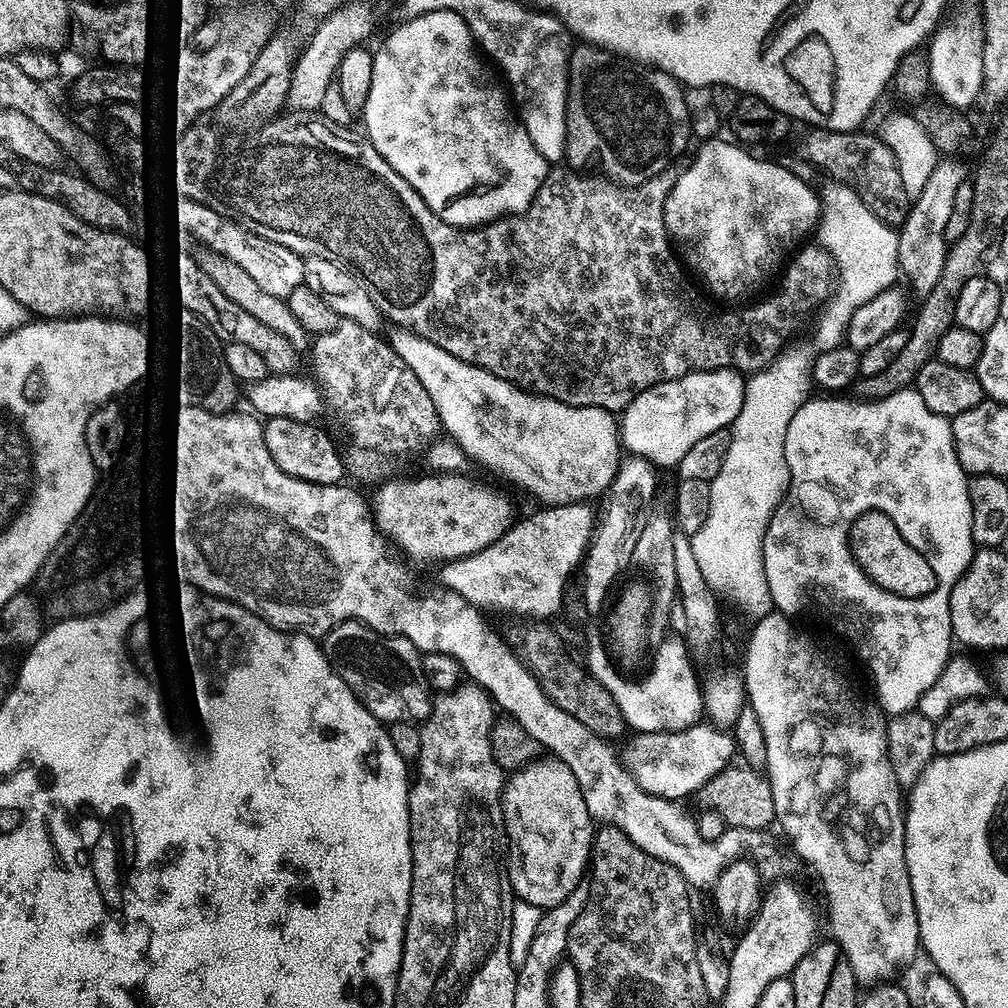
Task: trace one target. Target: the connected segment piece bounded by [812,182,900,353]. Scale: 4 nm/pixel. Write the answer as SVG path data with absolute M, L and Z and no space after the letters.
M828 182L824 189L819 189L818 236L819 232L820 244L824 247L821 249L831 256L838 277L834 291L815 317L816 333L812 344L817 353L822 353L845 343L848 323L858 306L866 306L870 298L897 283L900 259L897 233L869 210L851 184Z

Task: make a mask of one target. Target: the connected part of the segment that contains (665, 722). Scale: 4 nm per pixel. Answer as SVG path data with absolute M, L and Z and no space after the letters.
M672 634L660 641L651 657L652 673L645 680L636 678L633 684L624 684L624 679L616 680L616 692L620 692L618 710L622 710L624 723L629 729L636 732L684 732L701 723L704 716L702 684L698 676L696 680L696 672L692 669L689 645L677 636Z

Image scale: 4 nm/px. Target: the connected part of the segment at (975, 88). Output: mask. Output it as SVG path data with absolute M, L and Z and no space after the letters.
M979 3L964 4L952 16L952 21L941 23L927 47L931 87L943 98L943 103L957 110L965 110L982 96L982 50L984 49L984 18Z

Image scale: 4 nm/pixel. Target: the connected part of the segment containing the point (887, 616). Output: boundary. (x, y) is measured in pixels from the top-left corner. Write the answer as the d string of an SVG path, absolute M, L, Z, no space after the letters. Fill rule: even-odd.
M915 387L903 388L894 394L890 394L881 400L836 400L840 398L828 398L832 400L816 400L809 398L790 418L790 426L786 426L786 466L790 470L790 482L788 492L784 495L782 503L776 507L770 518L770 526L764 535L764 569L766 570L766 582L770 586L770 594L775 611L785 614L796 614L799 608L808 608L812 603L821 604L832 616L837 616L836 628L849 640L856 644L856 652L864 659L866 667L872 671L872 680L876 683L876 696L881 709L889 717L897 716L902 712L909 712L919 705L922 694L934 684L938 674L948 665L950 653L948 650L954 645L952 623L950 622L950 594L958 582L958 578L964 573L966 566L972 561L974 545L972 543L972 511L970 510L970 494L968 493L969 473L960 465L960 459L956 453L956 443L952 437L952 422L949 417L942 414L934 414L926 402L922 402L922 394L918 394ZM863 512L884 512L892 519L894 526L898 526L898 534L930 562L930 570L934 570L936 585L930 594L918 598L899 599L889 593L880 591L877 584L872 583L869 576L860 569L853 552L848 548L848 531L854 522L854 518Z

